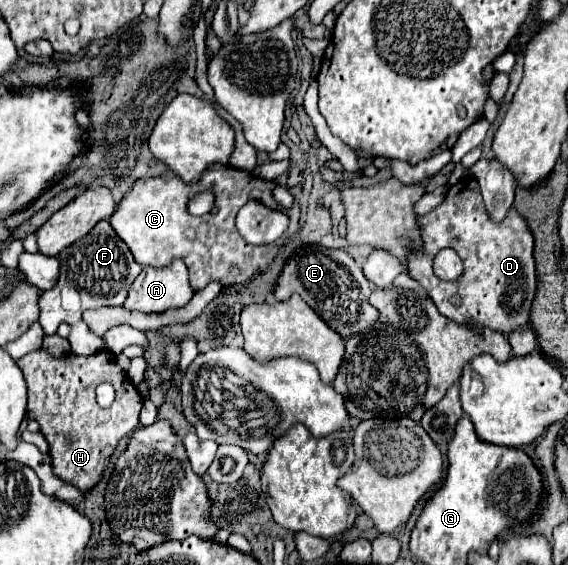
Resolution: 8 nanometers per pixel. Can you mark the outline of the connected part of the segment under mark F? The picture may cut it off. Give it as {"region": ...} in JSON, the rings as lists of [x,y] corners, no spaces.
{"region":[[[99,221],[89,235],[63,249],[57,257],[61,263],[59,281],[51,291],[43,291],[39,299],[39,323],[43,325],[45,335],[51,335],[57,333],[59,323],[69,321],[71,333],[68,340],[71,343],[71,352],[77,355],[92,355],[104,348],[104,341],[86,325],[82,317],[83,312],[95,307],[121,307],[127,299],[129,287],[141,273],[141,265],[135,263],[129,247],[117,237],[109,221]]]}

